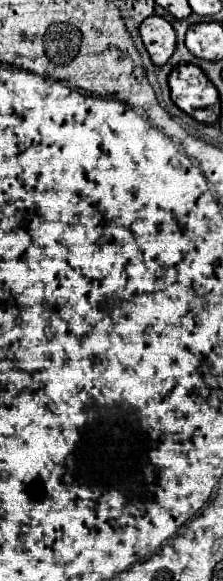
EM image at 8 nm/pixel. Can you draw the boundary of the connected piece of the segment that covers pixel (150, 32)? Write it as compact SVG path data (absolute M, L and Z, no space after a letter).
M150 16L140 24L140 36L156 66L168 62L176 48L176 32L162 16Z

